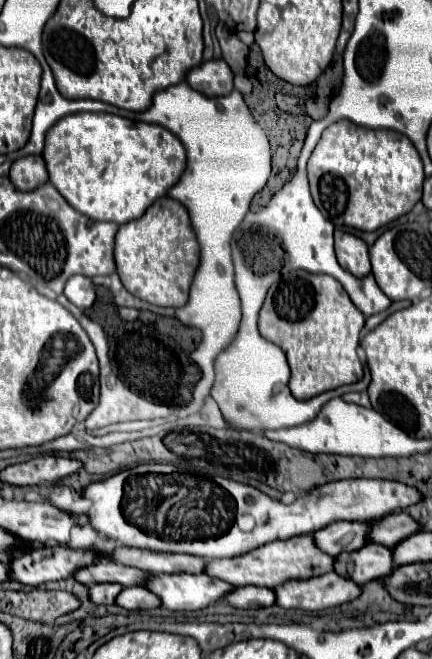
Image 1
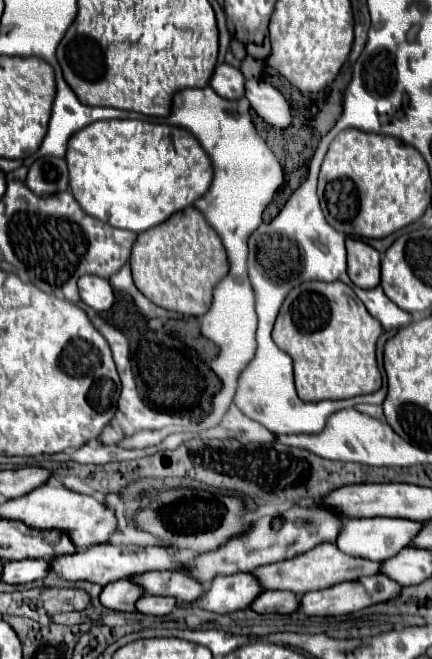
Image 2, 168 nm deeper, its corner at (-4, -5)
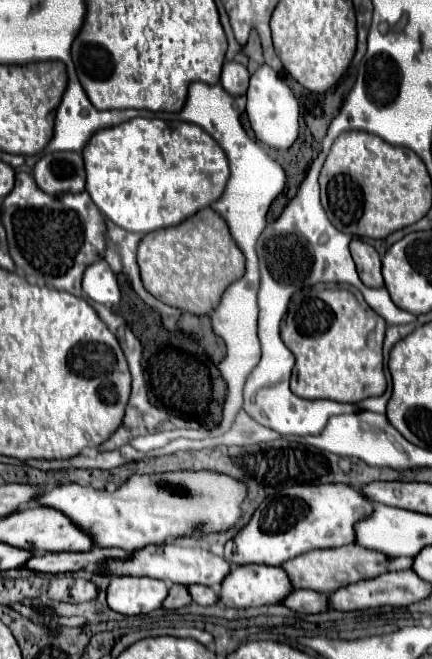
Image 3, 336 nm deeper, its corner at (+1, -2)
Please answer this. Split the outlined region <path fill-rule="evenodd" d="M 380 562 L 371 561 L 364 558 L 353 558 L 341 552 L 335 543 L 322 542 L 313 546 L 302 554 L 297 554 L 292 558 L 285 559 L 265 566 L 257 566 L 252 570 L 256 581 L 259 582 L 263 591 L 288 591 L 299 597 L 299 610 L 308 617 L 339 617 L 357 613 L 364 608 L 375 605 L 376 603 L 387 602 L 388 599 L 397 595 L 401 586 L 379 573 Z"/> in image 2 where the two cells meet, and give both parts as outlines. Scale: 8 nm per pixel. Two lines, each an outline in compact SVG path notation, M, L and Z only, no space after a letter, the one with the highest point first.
M322 542L313 546L311 550L297 554L292 558L273 562L273 564L265 564L265 566L257 566L251 574L259 582L263 591L288 591L294 593L296 597L301 597L307 592L323 590L323 588L340 584L340 582L379 574L380 564L380 562L364 558L347 556L336 547L335 543Z
M382 574L363 576L356 580L340 582L334 586L323 588L323 590L313 590L299 597L299 610L308 617L339 617L357 613L364 608L376 603L387 602L388 599L397 595L401 586L385 577Z

